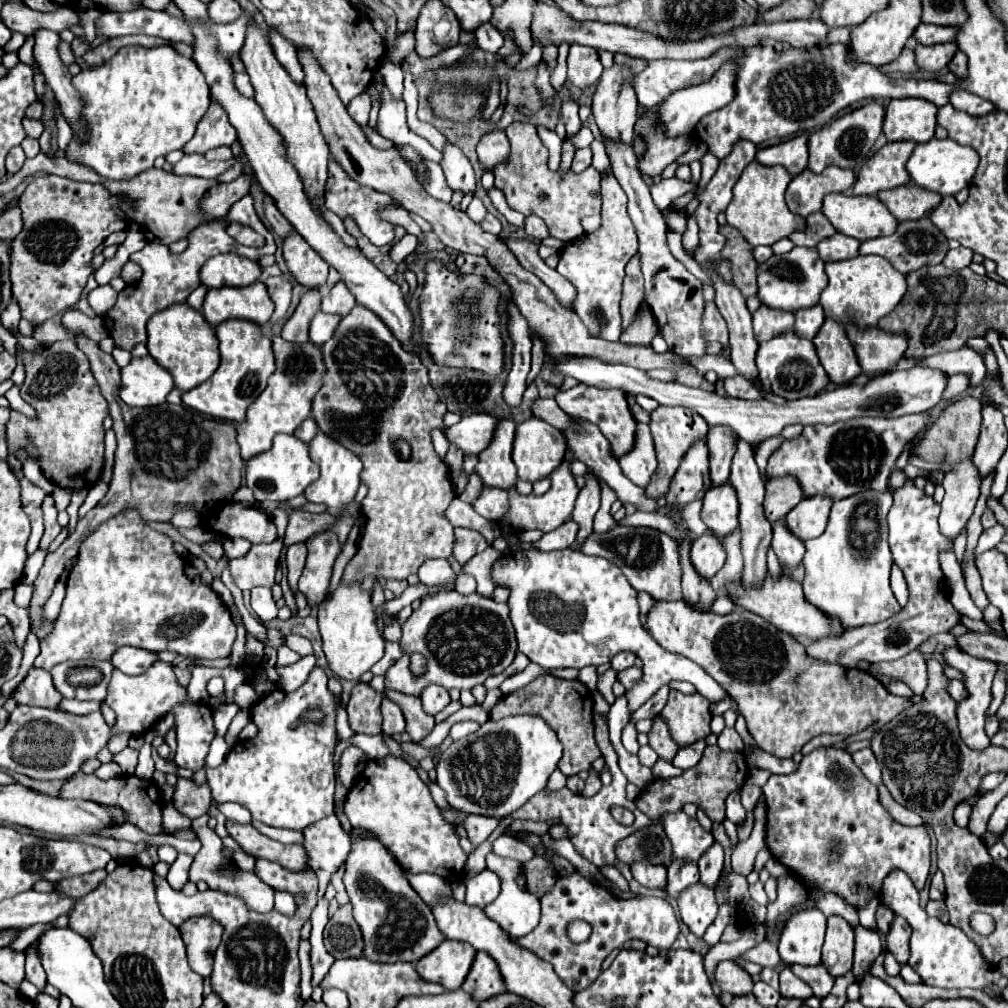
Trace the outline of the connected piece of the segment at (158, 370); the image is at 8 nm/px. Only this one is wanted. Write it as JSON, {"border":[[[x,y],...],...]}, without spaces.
{"border":[[[152,356],[144,358],[132,358],[128,366],[122,368],[122,388],[120,398],[128,406],[158,406],[166,402],[166,396],[174,390],[174,378],[172,374],[154,362]]]}

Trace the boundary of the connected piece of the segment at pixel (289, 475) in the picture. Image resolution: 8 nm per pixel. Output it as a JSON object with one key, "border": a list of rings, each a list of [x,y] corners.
{"border":[[[292,434],[276,436],[270,450],[266,450],[246,462],[246,486],[254,492],[254,498],[258,502],[290,500],[290,498],[302,494],[318,476],[320,476],[320,468],[316,462],[312,462],[308,444],[304,444],[302,440],[298,440]]]}

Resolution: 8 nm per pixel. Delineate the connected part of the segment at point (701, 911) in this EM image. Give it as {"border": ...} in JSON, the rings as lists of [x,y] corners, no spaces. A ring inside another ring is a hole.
{"border":[[[700,882],[694,884],[692,888],[688,888],[688,892],[684,892],[684,896],[680,896],[678,908],[680,908],[682,922],[698,938],[704,936],[706,928],[714,922],[714,918],[718,914],[718,902],[716,902],[714,892],[704,888]]]}

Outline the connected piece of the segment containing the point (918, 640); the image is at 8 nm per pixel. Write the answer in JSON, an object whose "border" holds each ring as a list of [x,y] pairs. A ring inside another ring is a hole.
{"border":[[[908,480],[902,488],[894,492],[894,504],[888,512],[888,526],[890,526],[890,548],[894,556],[894,564],[898,564],[906,576],[910,600],[896,616],[864,628],[852,628],[844,632],[840,638],[824,638],[816,640],[806,646],[806,654],[814,660],[840,664],[844,668],[858,668],[860,662],[882,662],[882,660],[896,660],[904,654],[918,648],[924,640],[938,632],[948,632],[958,622],[958,612],[944,594],[942,570],[938,562],[938,554],[942,550],[952,550],[952,544],[940,536],[936,516],[940,514],[940,506],[924,496],[922,490]]]}

